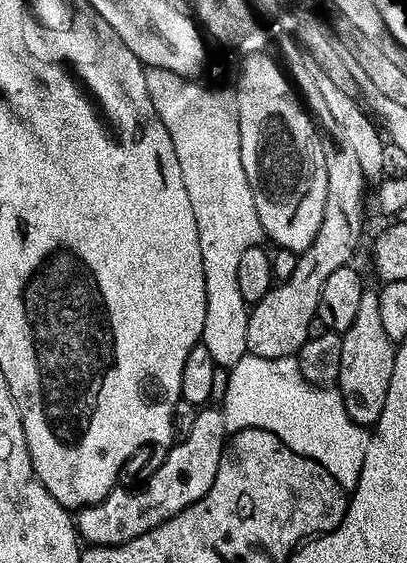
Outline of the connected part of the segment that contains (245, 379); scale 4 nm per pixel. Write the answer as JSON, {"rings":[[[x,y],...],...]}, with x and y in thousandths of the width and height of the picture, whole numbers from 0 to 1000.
{"rings":[[[607,627],[590,641],[580,641],[575,652],[563,654],[563,661],[558,696],[550,698],[548,712],[541,718],[558,767],[597,766],[612,758],[649,762],[658,769],[688,776],[688,783],[698,783],[698,790],[708,790],[708,798],[776,819],[796,833],[806,833],[806,840],[816,840],[816,847],[833,858],[843,872],[867,874],[885,854],[885,840],[912,774],[904,771],[902,760],[885,758],[860,746],[845,726],[840,703],[828,693],[808,687],[769,687],[737,663],[730,636],[722,634],[661,638]]]}

